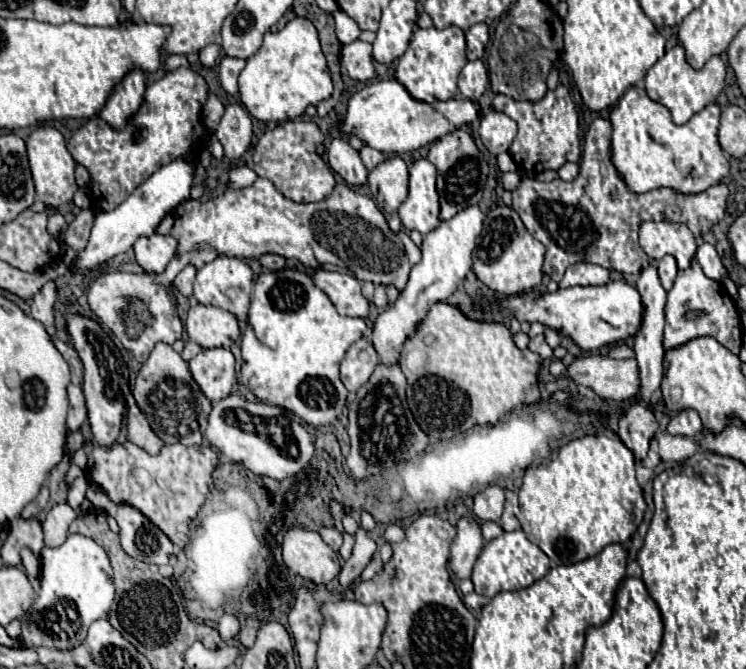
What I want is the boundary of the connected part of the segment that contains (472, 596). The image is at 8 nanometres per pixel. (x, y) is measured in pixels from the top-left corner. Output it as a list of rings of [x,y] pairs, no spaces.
[[[475,591],[463,597],[463,603],[468,609],[480,609],[488,602],[489,599],[477,594]]]

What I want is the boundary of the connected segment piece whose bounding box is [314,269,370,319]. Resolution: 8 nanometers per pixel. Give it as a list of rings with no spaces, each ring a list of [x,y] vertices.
[[[322,269],[314,275],[314,281],[328,295],[328,299],[334,303],[340,315],[362,317],[362,319],[368,317],[370,303],[362,295],[360,281],[354,279],[354,275]]]

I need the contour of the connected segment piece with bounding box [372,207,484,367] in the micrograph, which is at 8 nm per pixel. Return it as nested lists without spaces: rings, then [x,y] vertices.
[[[468,207],[454,215],[450,221],[442,221],[442,225],[428,233],[422,243],[422,261],[416,263],[410,271],[410,279],[406,287],[400,291],[398,299],[384,309],[372,329],[372,343],[380,357],[382,365],[398,365],[400,361],[400,349],[406,343],[410,335],[414,335],[420,321],[428,315],[430,307],[438,301],[446,301],[458,287],[458,283],[466,277],[466,273],[472,269],[470,253],[474,249],[474,241],[478,231],[482,229],[484,213],[478,207]]]

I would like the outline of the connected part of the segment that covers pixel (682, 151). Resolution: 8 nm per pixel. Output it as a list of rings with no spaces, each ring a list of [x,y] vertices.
[[[630,87],[610,113],[612,121],[612,159],[626,185],[634,193],[658,187],[672,187],[682,193],[706,191],[728,175],[728,159],[718,143],[720,105],[710,103],[688,123],[676,125],[670,111],[652,101],[642,87]]]

